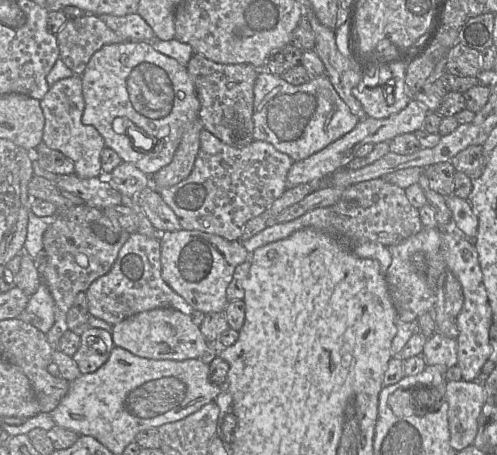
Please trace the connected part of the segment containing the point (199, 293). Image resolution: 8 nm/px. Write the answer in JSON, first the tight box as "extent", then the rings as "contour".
{"extent":[160,229,250,313],"contour":[[[181,229],[160,233],[160,244],[161,276],[167,285],[196,311],[224,313],[228,304],[226,290],[235,268],[250,261],[250,254],[242,243],[210,233]]]}

